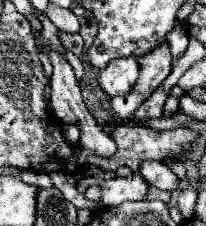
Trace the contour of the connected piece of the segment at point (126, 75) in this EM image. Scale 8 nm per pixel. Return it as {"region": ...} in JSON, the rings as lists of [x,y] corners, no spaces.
{"region":[[[126,57],[126,59],[114,59],[108,63],[108,67],[104,67],[98,77],[96,83],[100,85],[100,89],[108,95],[126,95],[130,93],[130,89],[134,87],[138,79],[138,63],[136,57]]]}

